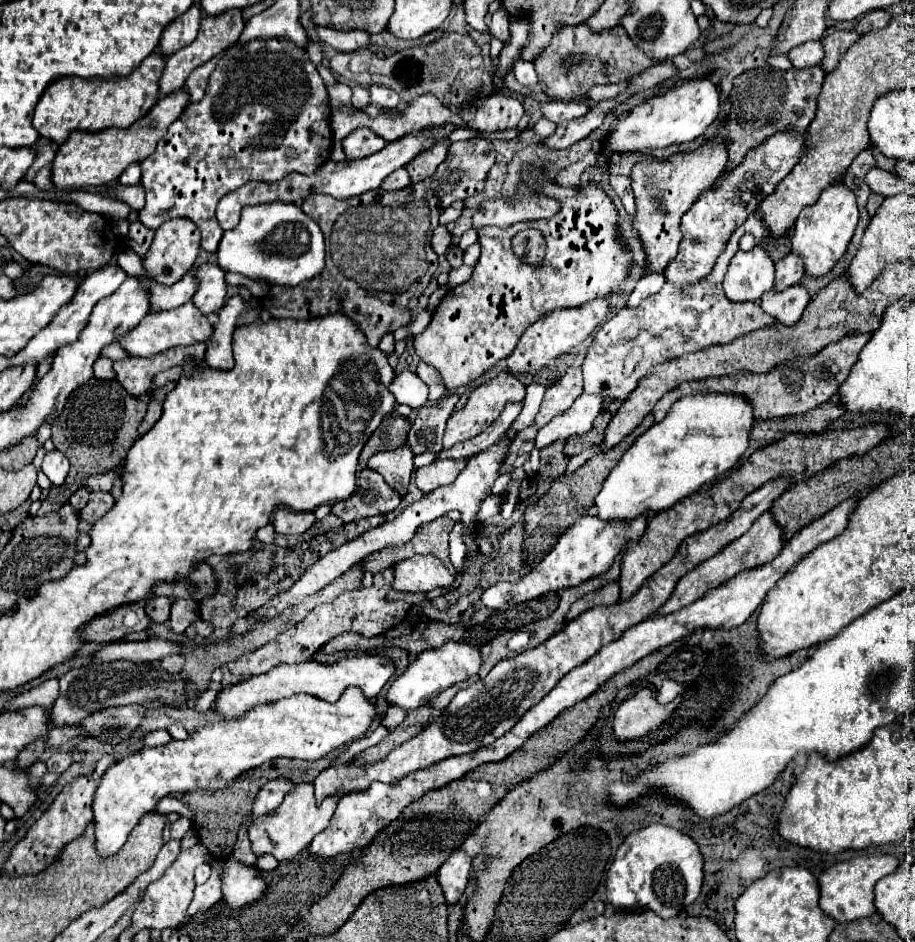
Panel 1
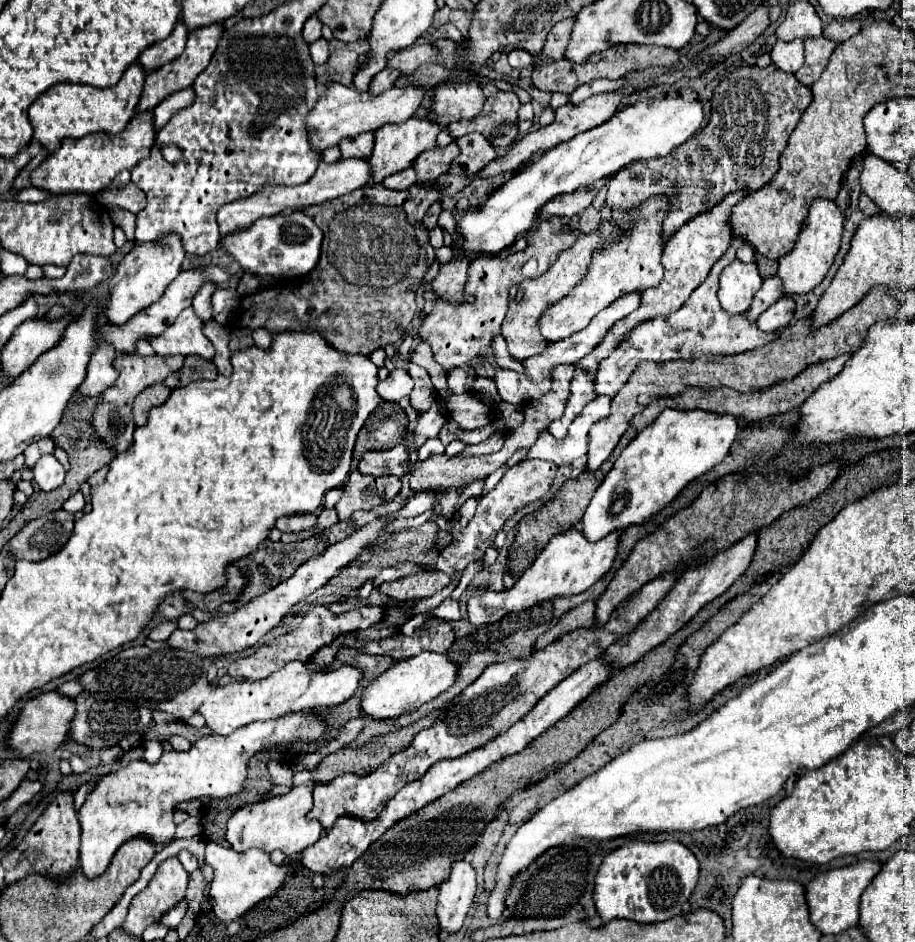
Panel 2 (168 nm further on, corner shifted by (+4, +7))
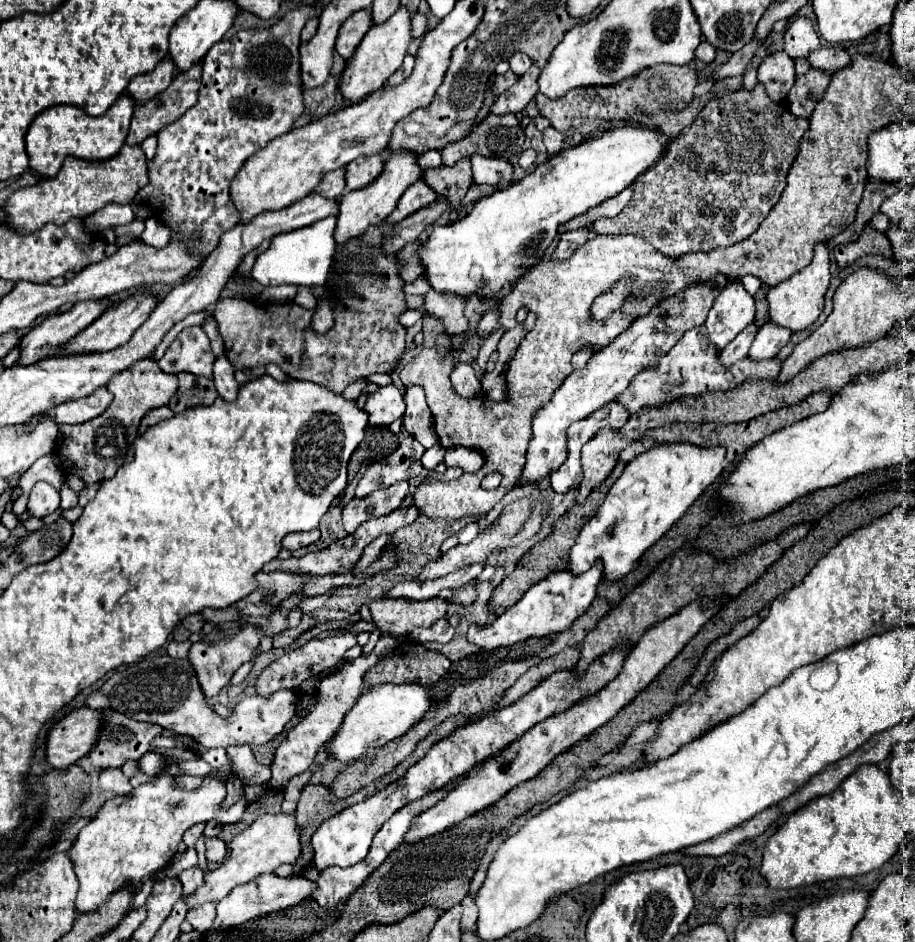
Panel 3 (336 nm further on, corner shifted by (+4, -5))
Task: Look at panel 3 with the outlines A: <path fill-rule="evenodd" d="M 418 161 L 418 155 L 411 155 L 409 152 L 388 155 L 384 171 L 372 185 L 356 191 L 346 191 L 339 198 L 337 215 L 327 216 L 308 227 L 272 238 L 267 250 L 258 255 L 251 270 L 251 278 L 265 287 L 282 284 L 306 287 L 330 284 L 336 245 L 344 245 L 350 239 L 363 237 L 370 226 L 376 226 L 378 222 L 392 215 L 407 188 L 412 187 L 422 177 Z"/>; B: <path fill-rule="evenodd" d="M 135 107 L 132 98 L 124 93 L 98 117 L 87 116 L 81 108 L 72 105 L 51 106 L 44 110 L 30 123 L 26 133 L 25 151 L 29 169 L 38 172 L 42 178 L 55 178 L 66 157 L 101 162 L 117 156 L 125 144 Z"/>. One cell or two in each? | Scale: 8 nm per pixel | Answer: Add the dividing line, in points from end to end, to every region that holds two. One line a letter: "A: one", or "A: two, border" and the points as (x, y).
A: two, border (337, 215), (333, 232), (333, 239), (336, 244)
B: one

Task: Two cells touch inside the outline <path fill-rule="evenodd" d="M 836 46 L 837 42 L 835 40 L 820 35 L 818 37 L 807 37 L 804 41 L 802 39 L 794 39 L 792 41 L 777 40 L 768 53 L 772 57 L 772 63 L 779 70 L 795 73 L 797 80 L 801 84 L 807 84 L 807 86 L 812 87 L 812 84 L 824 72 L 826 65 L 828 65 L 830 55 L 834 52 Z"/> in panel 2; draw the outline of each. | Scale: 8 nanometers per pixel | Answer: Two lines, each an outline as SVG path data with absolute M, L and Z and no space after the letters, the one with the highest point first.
M820 35L818 37L807 37L804 41L805 63L798 72L795 73L797 80L801 84L811 86L820 78L834 52L837 42L832 38Z
M802 39L777 40L769 51L772 63L779 70L796 73L805 63L805 46Z

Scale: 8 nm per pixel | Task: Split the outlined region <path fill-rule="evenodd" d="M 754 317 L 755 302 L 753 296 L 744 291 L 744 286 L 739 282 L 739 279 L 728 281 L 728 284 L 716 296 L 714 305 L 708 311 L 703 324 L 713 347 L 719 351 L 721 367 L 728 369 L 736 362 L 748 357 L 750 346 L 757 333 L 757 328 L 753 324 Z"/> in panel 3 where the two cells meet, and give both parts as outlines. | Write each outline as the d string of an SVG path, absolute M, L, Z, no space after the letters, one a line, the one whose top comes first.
M735 279L728 281L718 293L703 326L707 329L713 347L722 351L722 348L731 344L744 328L753 323L754 317L753 296L744 291L739 279Z
M751 323L736 336L735 340L732 340L731 344L727 344L727 347L722 348L722 351L719 351L721 367L728 369L736 362L748 357L748 352L756 333L757 328L755 324Z

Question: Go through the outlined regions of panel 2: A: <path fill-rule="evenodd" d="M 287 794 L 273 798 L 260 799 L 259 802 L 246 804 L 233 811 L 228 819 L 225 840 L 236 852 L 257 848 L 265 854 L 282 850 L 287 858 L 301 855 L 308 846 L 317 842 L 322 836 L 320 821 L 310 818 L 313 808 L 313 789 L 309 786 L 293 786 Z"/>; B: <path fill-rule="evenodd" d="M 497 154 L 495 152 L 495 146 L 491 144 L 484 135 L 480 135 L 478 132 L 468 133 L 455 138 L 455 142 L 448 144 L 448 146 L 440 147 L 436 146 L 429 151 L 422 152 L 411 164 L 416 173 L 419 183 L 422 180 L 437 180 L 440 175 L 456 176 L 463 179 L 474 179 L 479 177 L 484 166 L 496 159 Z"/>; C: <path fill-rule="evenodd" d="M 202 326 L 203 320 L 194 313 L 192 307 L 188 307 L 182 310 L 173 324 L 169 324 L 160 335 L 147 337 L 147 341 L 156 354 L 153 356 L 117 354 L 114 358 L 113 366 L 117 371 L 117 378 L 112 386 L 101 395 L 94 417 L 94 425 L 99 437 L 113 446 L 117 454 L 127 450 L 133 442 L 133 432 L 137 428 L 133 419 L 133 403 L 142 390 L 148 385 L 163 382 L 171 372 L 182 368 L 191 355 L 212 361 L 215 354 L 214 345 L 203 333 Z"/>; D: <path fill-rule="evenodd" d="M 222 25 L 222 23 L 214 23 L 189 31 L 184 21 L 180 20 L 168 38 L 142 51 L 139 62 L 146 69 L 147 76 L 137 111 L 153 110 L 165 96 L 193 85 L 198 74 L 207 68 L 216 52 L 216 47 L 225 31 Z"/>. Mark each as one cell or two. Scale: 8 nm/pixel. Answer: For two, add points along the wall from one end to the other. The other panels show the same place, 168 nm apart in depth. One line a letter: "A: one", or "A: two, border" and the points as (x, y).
A: one
B: two, border (455, 142), (459, 152), (448, 165), (444, 172), (445, 174)
C: two, border (156, 354), (183, 354), (187, 358)
D: two, border (189, 31), (184, 49), (178, 55), (147, 72)

